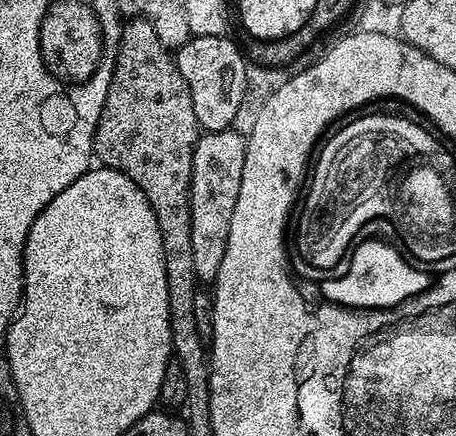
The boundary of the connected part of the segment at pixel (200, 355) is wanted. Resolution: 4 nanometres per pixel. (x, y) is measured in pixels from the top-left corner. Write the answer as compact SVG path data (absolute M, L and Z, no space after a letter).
M133 16L133 21L120 31L120 50L116 56L116 69L102 107L102 115L96 124L92 144L95 160L101 166L126 174L146 195L154 215L158 219L158 231L162 231L162 251L166 259L166 287L170 295L170 319L172 320L172 352L175 360L182 363L186 377L196 377L210 367L210 353L198 336L198 323L194 320L194 295L198 282L194 271L194 247L190 244L190 183L194 147L202 130L194 115L194 103L190 103L190 87L176 66L176 58L158 39L154 27L143 17Z

